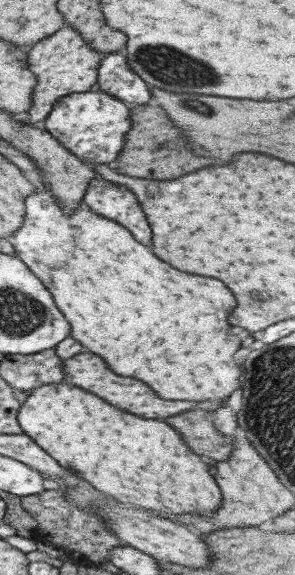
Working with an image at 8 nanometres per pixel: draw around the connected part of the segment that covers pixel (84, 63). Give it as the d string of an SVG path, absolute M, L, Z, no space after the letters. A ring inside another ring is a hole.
M67 24L53 32L52 36L36 42L28 52L28 68L35 74L36 84L31 92L31 107L26 111L27 117L22 118L23 122L30 125L44 120L60 97L92 89L96 82L96 69L102 57L103 54L92 50L75 28Z

